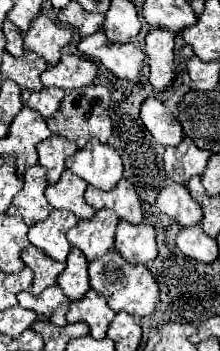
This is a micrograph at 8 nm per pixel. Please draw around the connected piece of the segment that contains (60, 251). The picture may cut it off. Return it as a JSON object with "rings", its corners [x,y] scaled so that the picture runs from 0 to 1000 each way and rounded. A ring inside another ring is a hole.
{"rings":[[[236,598],[200,632],[136,644],[127,684],[145,701],[218,724],[264,746],[300,746],[318,718],[318,689],[300,684],[300,661],[355,638],[355,621],[300,598]]]}

